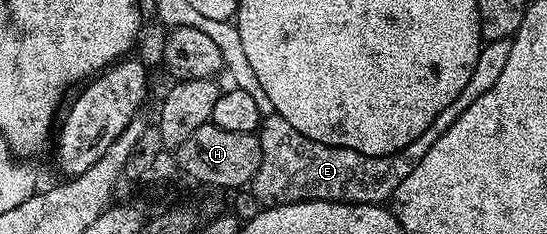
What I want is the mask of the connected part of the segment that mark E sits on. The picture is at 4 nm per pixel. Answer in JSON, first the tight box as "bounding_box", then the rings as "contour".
{"bounding_box":[253,38,511,206],"contour":[[[506,38],[487,42],[479,51],[473,76],[469,76],[469,84],[465,84],[461,96],[457,96],[457,100],[453,100],[453,104],[449,104],[445,112],[437,115],[433,124],[429,124],[429,128],[425,128],[425,132],[421,132],[421,136],[417,136],[413,144],[385,156],[365,156],[361,152],[353,152],[353,148],[314,142],[309,140],[309,136],[301,136],[301,132],[297,132],[297,128],[293,128],[293,124],[289,124],[289,120],[285,120],[280,114],[272,112],[266,115],[257,131],[261,144],[261,164],[253,179],[256,196],[267,206],[313,201],[386,203],[395,193],[397,184],[401,184],[401,180],[405,180],[405,176],[413,172],[421,156],[425,156],[425,152],[429,152],[429,148],[437,144],[449,124],[453,124],[453,120],[457,120],[457,116],[461,116],[461,112],[465,112],[465,108],[469,108],[469,104],[473,104],[473,100],[481,96],[481,92],[497,84],[497,76],[501,76],[505,60],[509,60],[510,51],[511,43]]]}

